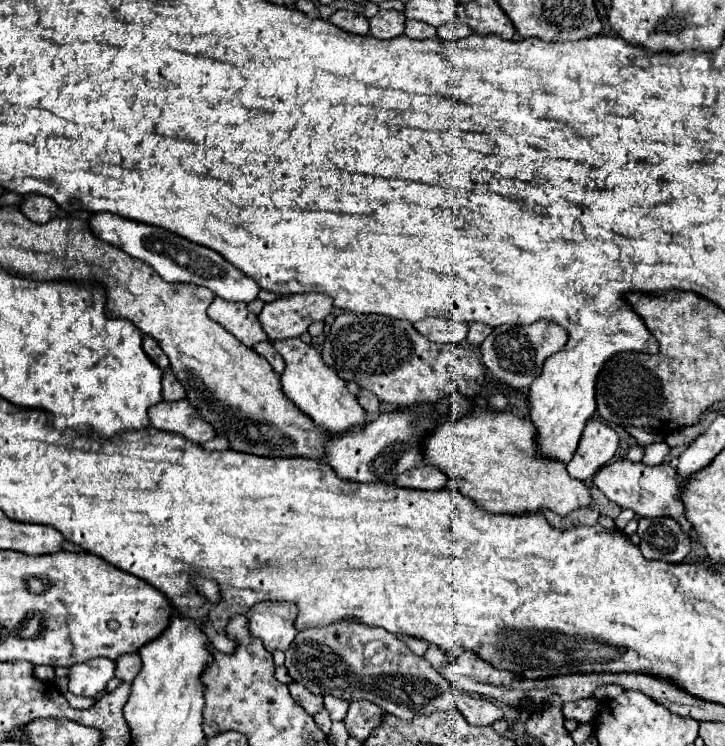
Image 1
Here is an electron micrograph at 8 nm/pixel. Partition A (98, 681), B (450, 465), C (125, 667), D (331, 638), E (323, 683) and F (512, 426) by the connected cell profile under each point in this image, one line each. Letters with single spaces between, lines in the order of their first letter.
A
B F
C
D E

